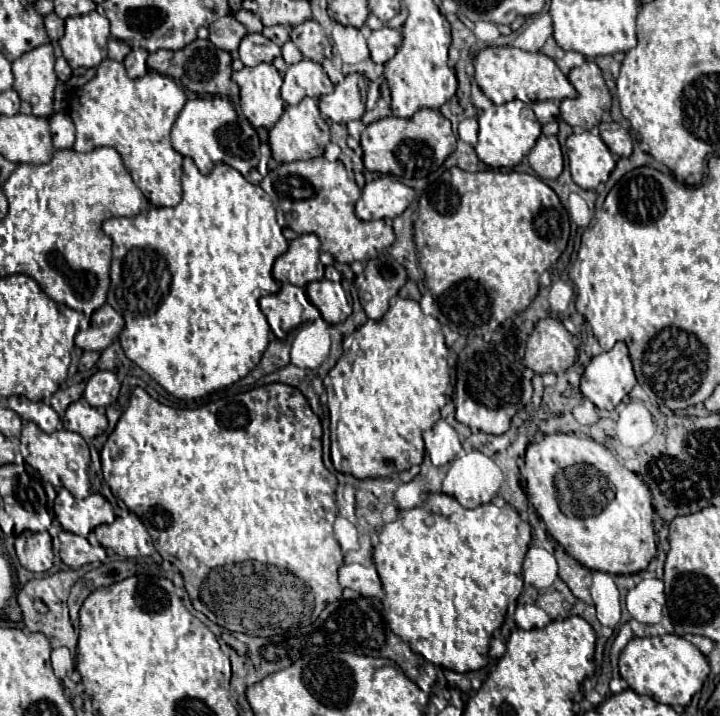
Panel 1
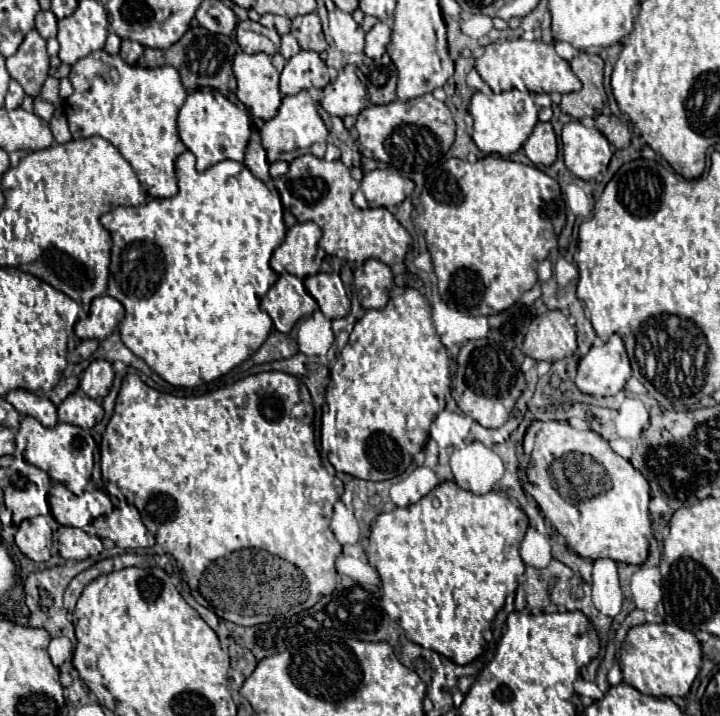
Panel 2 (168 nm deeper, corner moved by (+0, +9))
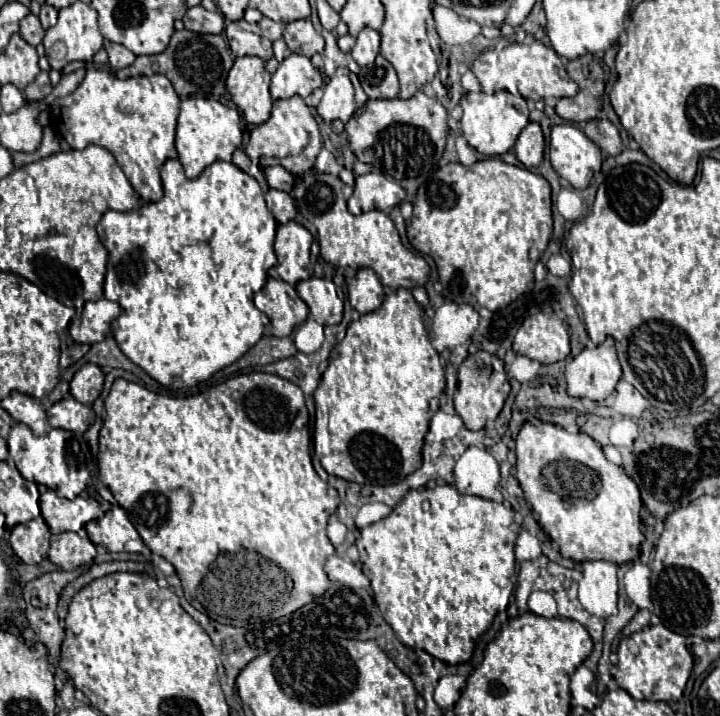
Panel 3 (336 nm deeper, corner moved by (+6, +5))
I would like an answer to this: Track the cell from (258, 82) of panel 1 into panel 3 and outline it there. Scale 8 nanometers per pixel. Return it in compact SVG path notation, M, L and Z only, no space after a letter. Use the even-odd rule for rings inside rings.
M242 56L234 60L226 78L226 88L236 108L242 110L244 120L250 124L264 124L270 118L272 98L268 92L270 72L258 56Z

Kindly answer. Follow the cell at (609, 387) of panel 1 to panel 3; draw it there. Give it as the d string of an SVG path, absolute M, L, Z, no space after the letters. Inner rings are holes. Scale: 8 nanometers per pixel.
M610 336L592 350L584 348L566 366L568 394L576 398L590 398L600 402L614 392L620 378L622 368L616 356L614 340Z

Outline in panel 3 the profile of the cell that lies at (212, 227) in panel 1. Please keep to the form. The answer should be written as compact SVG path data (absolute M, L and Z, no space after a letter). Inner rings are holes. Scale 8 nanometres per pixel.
M166 160L162 166L162 186L164 186L164 198L158 202L150 202L144 204L138 210L132 212L116 212L116 210L108 210L102 220L98 222L98 236L102 240L102 244L108 250L108 266L106 266L106 278L104 278L104 296L112 302L120 304L120 316L114 320L112 324L112 334L120 346L120 350L134 362L138 364L148 376L152 376L154 380L158 380L162 386L168 388L188 388L188 386L196 386L204 380L208 380L214 372L230 366L232 362L236 362L240 356L244 356L264 334L264 328L268 324L268 318L264 312L260 312L252 298L258 290L262 290L262 286L268 280L268 270L278 264L278 260L274 253L274 236L276 236L276 220L272 216L272 212L266 206L264 194L258 186L258 182L248 176L246 172L242 172L238 166L234 166L232 162L214 162L210 164L198 178L190 180L184 174L184 168L178 160Z

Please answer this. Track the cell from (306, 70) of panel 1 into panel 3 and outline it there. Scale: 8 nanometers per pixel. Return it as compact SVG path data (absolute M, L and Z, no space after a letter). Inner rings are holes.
M290 54L272 74L270 94L274 100L302 96L306 98L316 88L322 87L322 74L312 66L308 56Z

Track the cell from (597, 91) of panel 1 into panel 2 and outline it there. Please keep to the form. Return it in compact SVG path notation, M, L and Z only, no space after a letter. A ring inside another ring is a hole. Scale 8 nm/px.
M580 52L572 62L572 72L580 78L582 90L572 94L562 94L560 108L572 118L582 120L584 116L598 116L606 102L606 92L602 86L604 62L598 54Z

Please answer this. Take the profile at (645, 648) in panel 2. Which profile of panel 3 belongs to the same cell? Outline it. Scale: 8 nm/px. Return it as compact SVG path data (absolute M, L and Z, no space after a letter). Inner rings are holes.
M662 624L646 626L640 632L624 636L618 646L618 664L614 670L616 684L634 700L678 700L684 692L694 660L686 648L686 638L670 632Z

